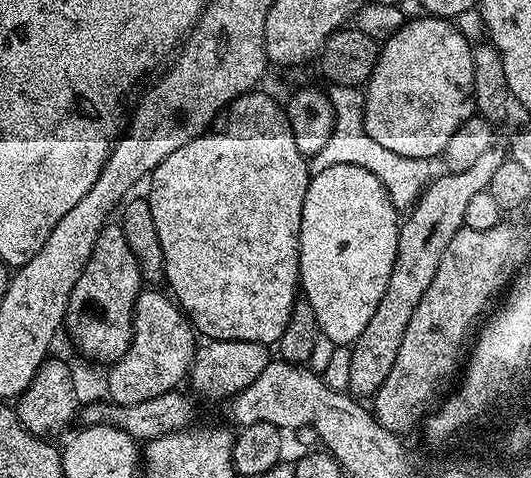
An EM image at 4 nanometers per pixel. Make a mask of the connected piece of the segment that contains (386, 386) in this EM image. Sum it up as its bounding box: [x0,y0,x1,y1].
[373,224,507,433]

